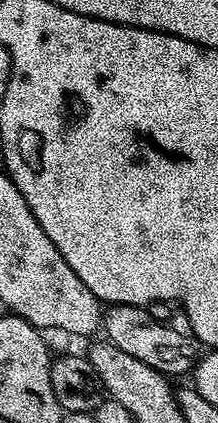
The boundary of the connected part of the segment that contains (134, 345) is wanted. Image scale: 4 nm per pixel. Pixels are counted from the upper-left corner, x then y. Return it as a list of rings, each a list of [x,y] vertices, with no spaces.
[[[109,305],[103,313],[104,336],[112,345],[119,347],[119,351],[127,351],[127,355],[139,359],[139,363],[147,363],[147,367],[155,367],[166,375],[188,374],[195,365],[194,342],[179,330],[156,321],[149,313],[152,312],[148,308],[139,305]]]

